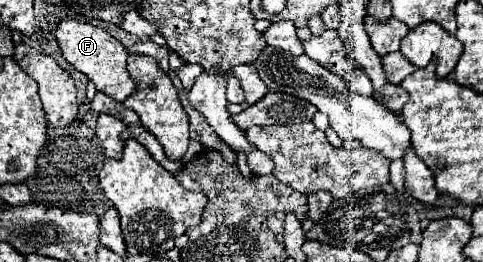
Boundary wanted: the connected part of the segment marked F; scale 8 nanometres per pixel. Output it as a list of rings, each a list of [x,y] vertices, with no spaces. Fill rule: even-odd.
[[[62,20],[56,30],[56,40],[60,44],[62,56],[80,72],[84,72],[98,88],[98,92],[108,94],[110,98],[124,102],[134,90],[136,84],[126,72],[126,58],[128,50],[118,42],[114,36],[110,36],[106,30],[100,26],[92,26],[88,22],[78,22],[78,20]]]

